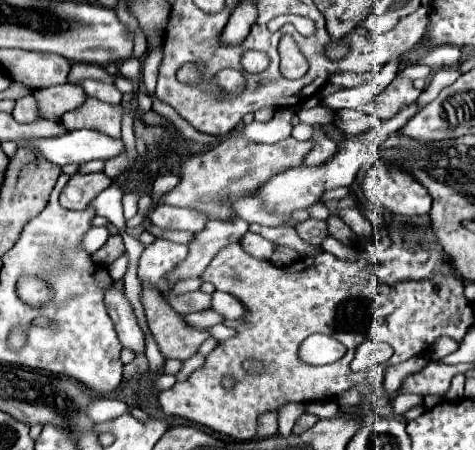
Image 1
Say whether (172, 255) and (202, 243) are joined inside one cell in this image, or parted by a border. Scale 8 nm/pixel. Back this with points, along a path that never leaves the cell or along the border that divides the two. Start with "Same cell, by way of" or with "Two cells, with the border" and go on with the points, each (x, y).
Two cells, with the border (171, 277), (173, 272), (175, 271), (175, 268), (188, 256), (188, 246)

